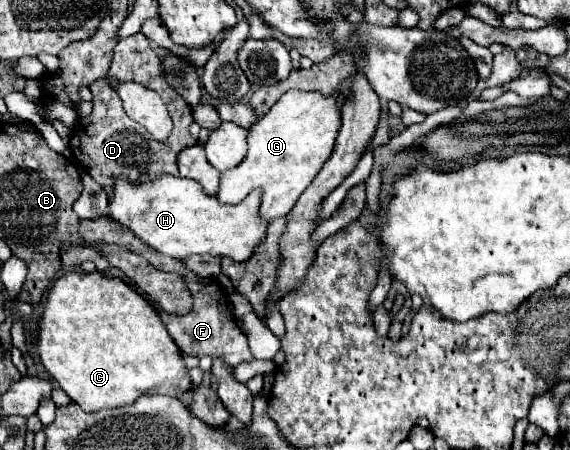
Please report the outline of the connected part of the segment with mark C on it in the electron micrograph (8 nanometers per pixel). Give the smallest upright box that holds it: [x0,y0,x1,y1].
[37,272,191,412]

